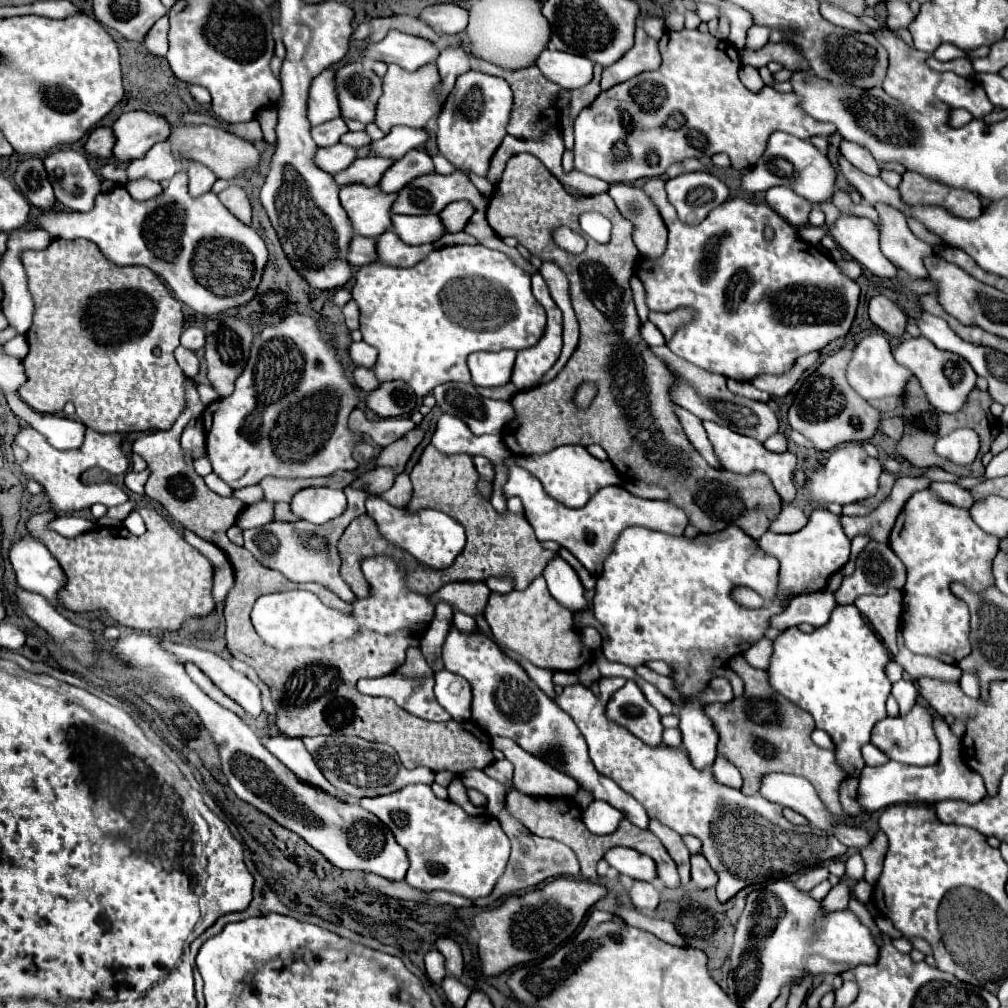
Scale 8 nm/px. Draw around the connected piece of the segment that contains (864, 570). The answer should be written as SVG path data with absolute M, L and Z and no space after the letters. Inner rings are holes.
M871 541L855 561L853 575L835 591L837 603L853 603L861 595L885 595L887 589L903 589L905 567L885 543Z

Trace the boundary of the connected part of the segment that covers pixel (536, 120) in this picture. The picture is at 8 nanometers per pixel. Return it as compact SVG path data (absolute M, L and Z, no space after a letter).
M479 61L479 69L485 71L485 73L503 77L511 85L513 109L511 109L511 117L509 117L509 125L507 125L509 135L523 137L523 139L539 139L543 135L543 131L547 131L549 127L559 123L559 109L555 107L555 97L561 91L561 87L551 83L549 79L545 79L543 73L535 65L525 67L525 69L509 71L509 69L503 69L503 67L487 63L487 61Z

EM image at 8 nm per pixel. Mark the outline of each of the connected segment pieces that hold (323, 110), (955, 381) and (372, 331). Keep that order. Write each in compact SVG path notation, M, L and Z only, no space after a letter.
M325 69L319 77L313 79L309 91L307 117L311 119L311 125L321 125L329 119L341 117L341 107L335 87L335 69Z
M927 337L903 339L893 355L895 355L897 363L901 363L903 367L913 371L913 375L921 381L923 391L931 399L931 405L941 411L947 411L947 413L959 411L959 407L965 403L969 391L975 387L977 375L971 369L971 365L961 355L937 349Z
M483 245L441 247L413 267L393 267L379 261L363 265L355 275L353 299L361 311L363 341L379 351L379 359L373 367L377 379L401 379L409 383L419 397L429 395L439 383L469 383L467 357L471 353L499 349L521 351L535 345L545 329L545 309L531 293L531 275L505 253Z

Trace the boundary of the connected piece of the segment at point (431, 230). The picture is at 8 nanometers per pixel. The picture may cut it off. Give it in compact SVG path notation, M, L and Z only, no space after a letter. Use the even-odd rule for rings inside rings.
M393 215L393 231L409 245L435 243L447 233L439 215Z

